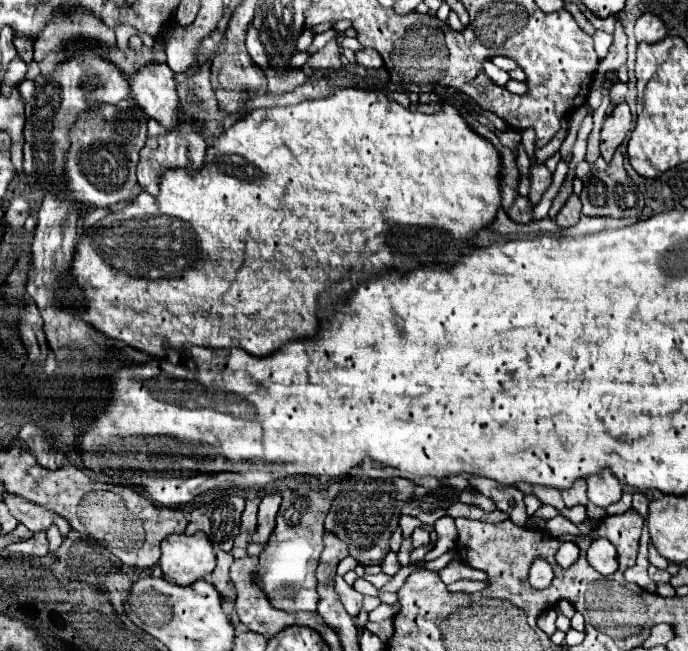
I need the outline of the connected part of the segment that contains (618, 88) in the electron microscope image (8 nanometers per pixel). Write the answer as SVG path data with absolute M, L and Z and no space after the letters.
M614 83L612 87L610 87L610 101L612 103L620 103L620 101L624 101L624 97L626 97L626 93L628 93L628 85L626 83Z

